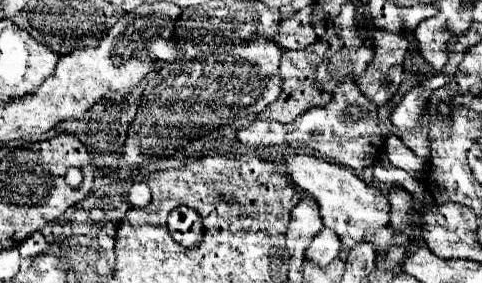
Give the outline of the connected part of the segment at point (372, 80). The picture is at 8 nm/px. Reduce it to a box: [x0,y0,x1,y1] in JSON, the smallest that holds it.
[355,29,409,105]

